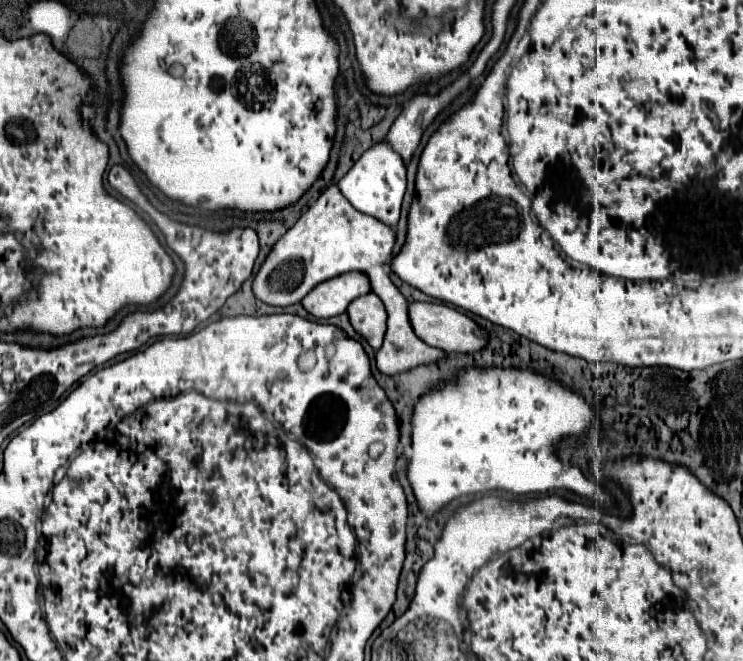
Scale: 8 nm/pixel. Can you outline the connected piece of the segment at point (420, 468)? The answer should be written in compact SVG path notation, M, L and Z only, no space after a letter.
M470 368L462 372L454 384L430 390L424 396L420 396L414 404L412 456L408 464L408 480L416 494L418 506L426 512L426 516L432 516L450 500L464 494L506 490L514 496L524 496L564 488L576 492L578 496L592 498L598 506L604 508L610 496L604 492L602 482L588 480L576 466L562 466L555 454L558 441L565 438L582 440L583 435L594 424L594 416L596 412L580 394L564 388L560 382L554 382L542 374L518 368Z

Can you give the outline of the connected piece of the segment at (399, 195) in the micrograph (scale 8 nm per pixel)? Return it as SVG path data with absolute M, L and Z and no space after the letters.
M380 142L372 146L362 158L352 166L352 170L338 182L342 194L364 214L370 214L388 226L396 226L400 218L400 206L406 192L406 166L402 158L386 144Z

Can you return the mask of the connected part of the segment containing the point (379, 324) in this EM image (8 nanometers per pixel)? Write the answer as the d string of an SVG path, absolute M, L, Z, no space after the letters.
M374 292L358 296L350 304L348 316L354 330L362 334L374 350L378 350L386 334L386 318L388 318L382 300Z

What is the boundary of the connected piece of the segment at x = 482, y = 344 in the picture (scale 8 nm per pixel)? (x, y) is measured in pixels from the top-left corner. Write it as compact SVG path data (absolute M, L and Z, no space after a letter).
M414 302L414 304L410 304L410 322L412 322L412 328L416 330L418 338L422 338L422 340L426 340L426 344L442 348L446 352L470 354L470 352L484 350L488 344L488 334L470 316L466 316L446 304Z

